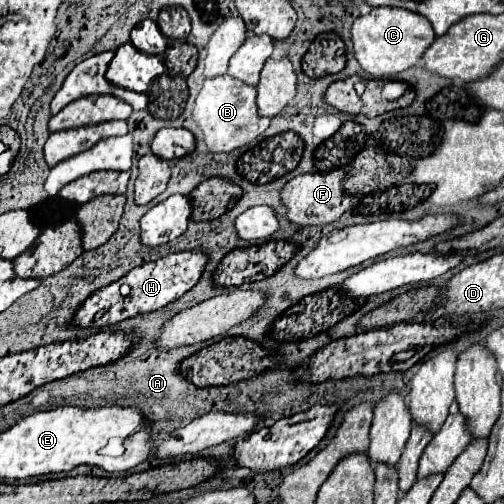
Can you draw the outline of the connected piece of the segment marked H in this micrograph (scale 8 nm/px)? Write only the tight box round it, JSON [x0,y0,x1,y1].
[75,250,209,326]

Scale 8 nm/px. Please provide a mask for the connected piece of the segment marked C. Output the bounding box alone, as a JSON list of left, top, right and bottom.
[351,6,435,78]

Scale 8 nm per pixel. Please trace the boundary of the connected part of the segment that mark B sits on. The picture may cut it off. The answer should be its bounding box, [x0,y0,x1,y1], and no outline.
[193,74,271,152]

